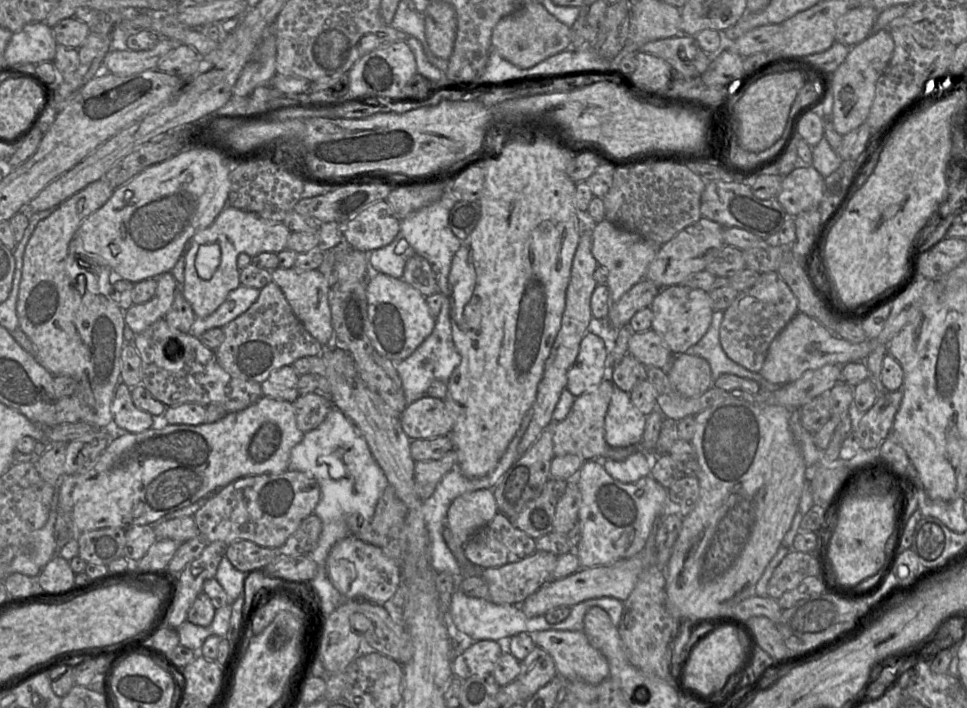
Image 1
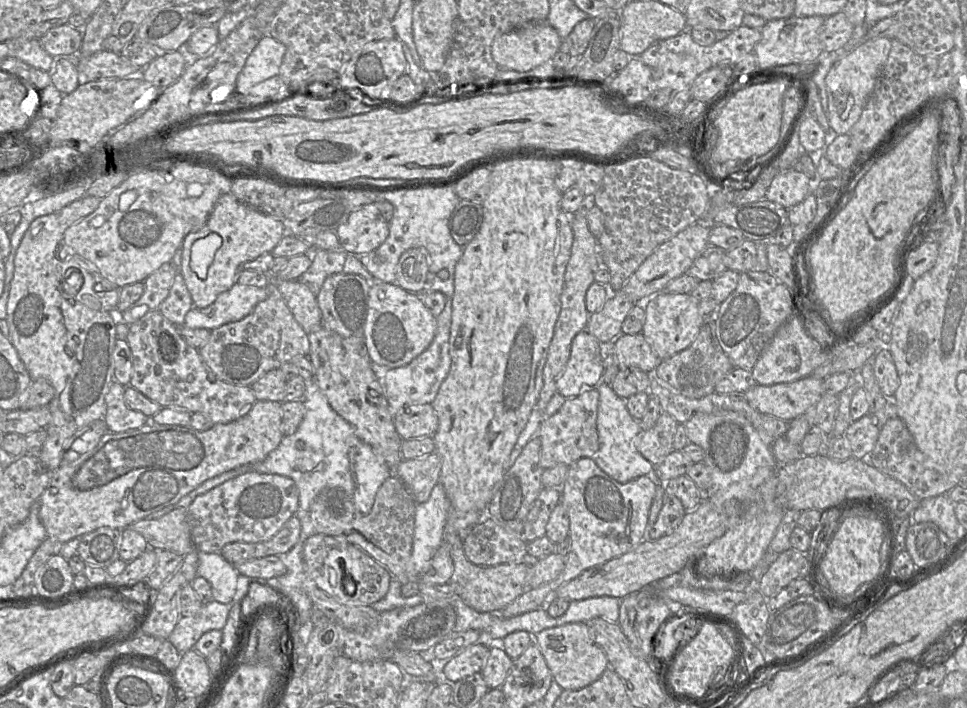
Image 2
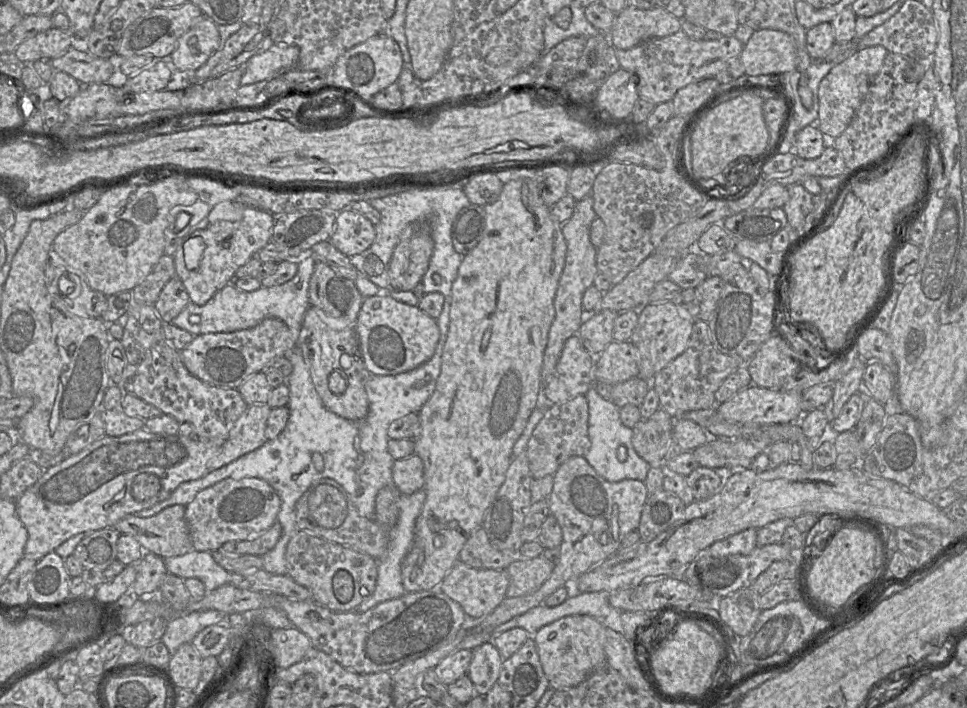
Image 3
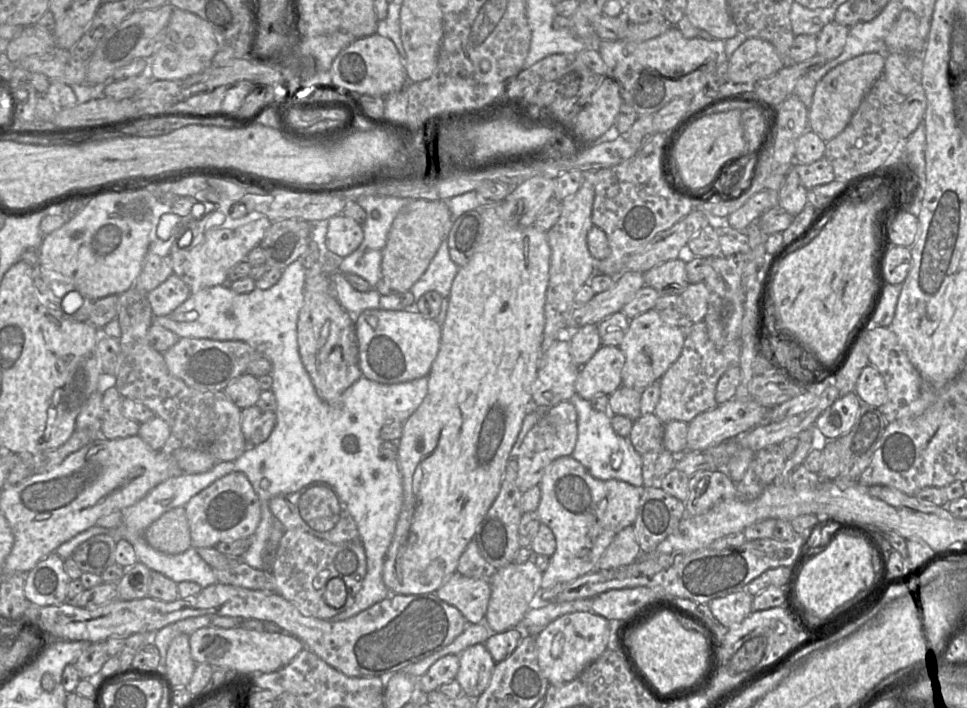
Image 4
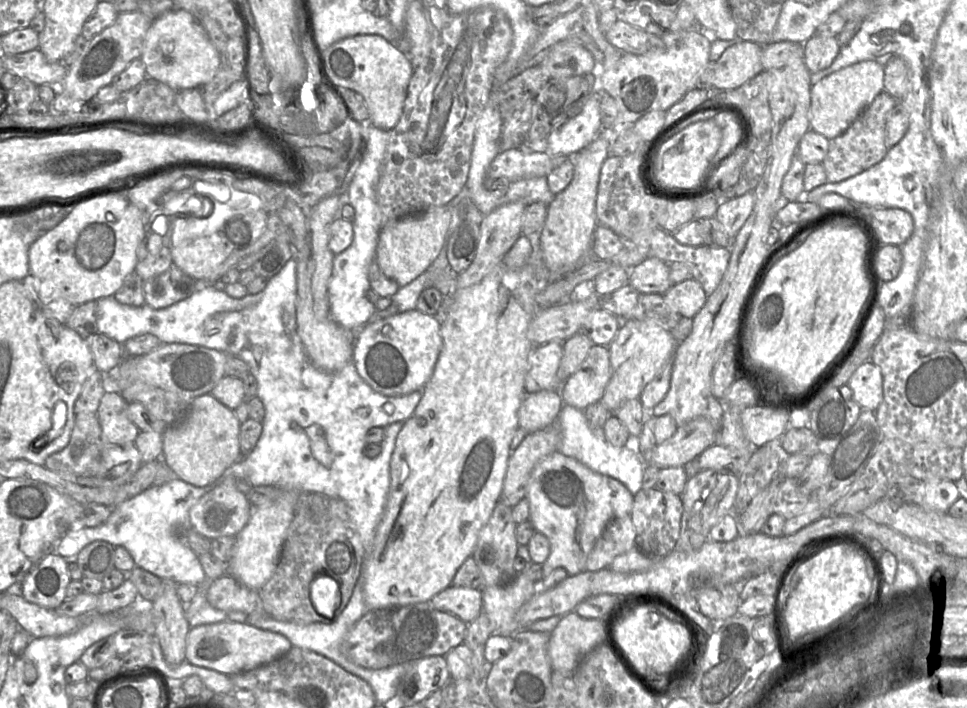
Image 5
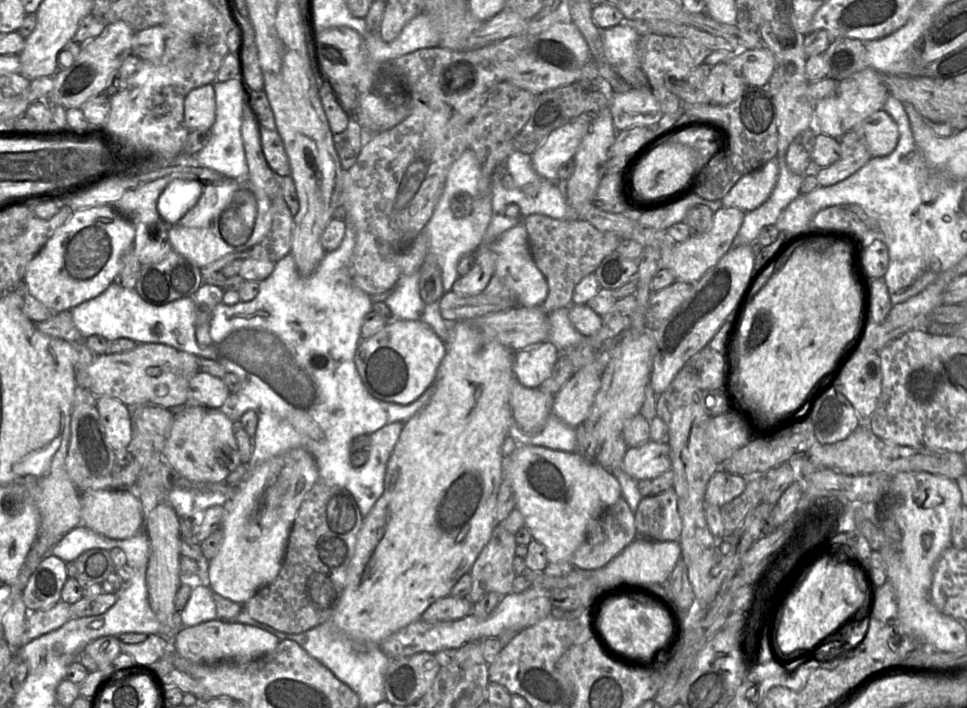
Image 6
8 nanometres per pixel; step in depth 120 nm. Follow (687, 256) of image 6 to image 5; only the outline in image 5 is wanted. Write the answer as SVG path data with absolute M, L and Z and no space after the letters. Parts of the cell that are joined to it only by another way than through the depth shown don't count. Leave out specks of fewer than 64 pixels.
M754 192L720 202L716 219L723 225L730 238L735 238L751 215L755 204Z

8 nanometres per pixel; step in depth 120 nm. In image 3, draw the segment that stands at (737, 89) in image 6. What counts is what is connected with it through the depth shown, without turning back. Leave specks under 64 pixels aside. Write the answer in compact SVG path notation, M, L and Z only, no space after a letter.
M755 30L739 58L749 76L788 73L796 66L795 44L783 31Z

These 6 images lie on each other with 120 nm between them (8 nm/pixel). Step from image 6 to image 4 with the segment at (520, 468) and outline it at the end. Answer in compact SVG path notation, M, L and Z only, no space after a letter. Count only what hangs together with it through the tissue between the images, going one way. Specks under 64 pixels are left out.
M572 456L555 459L545 470L538 486L541 499L535 511L538 513L540 523L552 530L556 540L555 552L549 557L549 565L542 573L541 590L548 589L556 583L571 582L596 569L598 560L614 537L625 527L633 525L643 489L620 480L599 480L589 474Z

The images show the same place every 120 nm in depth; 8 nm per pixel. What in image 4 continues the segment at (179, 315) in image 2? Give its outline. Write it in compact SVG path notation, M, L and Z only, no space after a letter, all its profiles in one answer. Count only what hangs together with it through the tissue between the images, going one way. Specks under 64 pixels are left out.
M174 273L157 288L147 293L155 316L165 316L179 307L190 296L189 286Z

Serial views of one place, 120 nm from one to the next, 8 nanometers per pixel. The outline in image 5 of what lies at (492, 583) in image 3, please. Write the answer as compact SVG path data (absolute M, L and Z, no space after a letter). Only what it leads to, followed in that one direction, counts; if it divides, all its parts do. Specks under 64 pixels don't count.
M450 585L437 593L430 602L435 609L451 613L469 624L482 611L482 590Z

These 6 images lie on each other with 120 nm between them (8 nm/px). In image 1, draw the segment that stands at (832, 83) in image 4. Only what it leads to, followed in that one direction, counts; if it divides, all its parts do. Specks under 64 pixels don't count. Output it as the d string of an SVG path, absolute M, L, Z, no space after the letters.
M888 30L871 33L864 41L850 47L844 62L827 76L828 92L833 93L832 122L842 136L863 124L875 98L876 83L882 75L894 52L894 41Z

